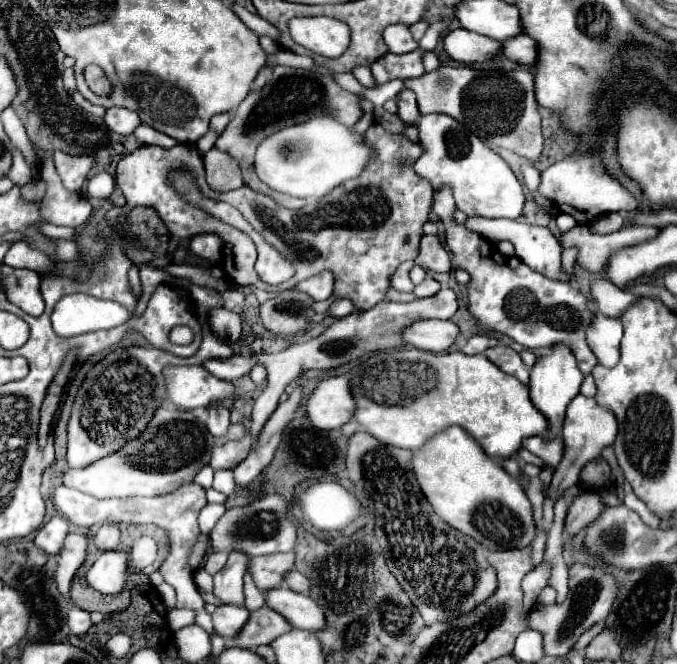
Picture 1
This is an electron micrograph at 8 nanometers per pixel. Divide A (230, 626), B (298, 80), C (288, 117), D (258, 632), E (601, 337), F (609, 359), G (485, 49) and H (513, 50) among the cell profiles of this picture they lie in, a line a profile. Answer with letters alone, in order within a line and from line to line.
A
B C
D
E F
G
H

